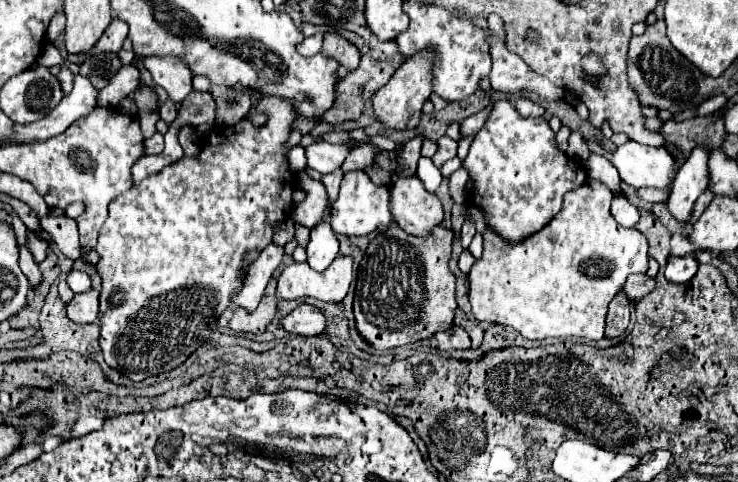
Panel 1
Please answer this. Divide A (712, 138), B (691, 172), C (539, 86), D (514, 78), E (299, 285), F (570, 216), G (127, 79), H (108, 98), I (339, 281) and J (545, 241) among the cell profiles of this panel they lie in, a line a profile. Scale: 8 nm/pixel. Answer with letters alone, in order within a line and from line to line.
A
B
C D
E I
F J
G H

